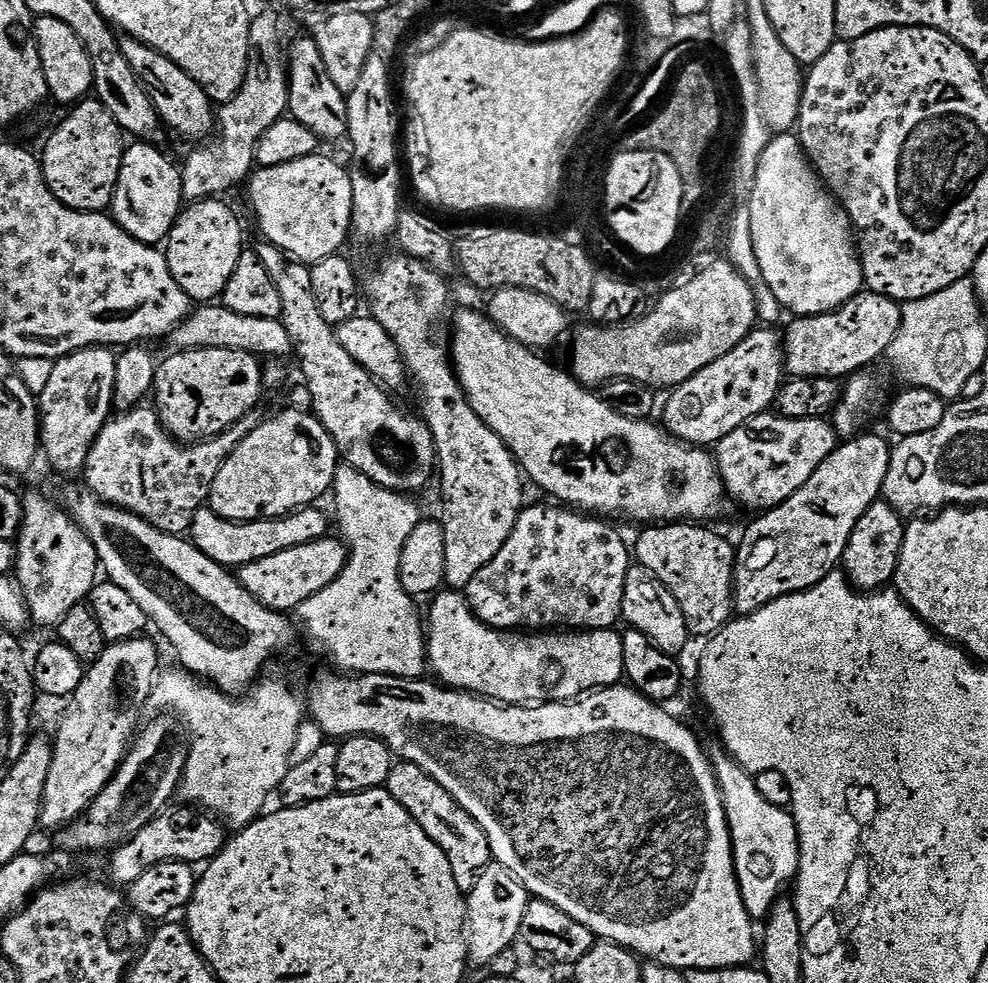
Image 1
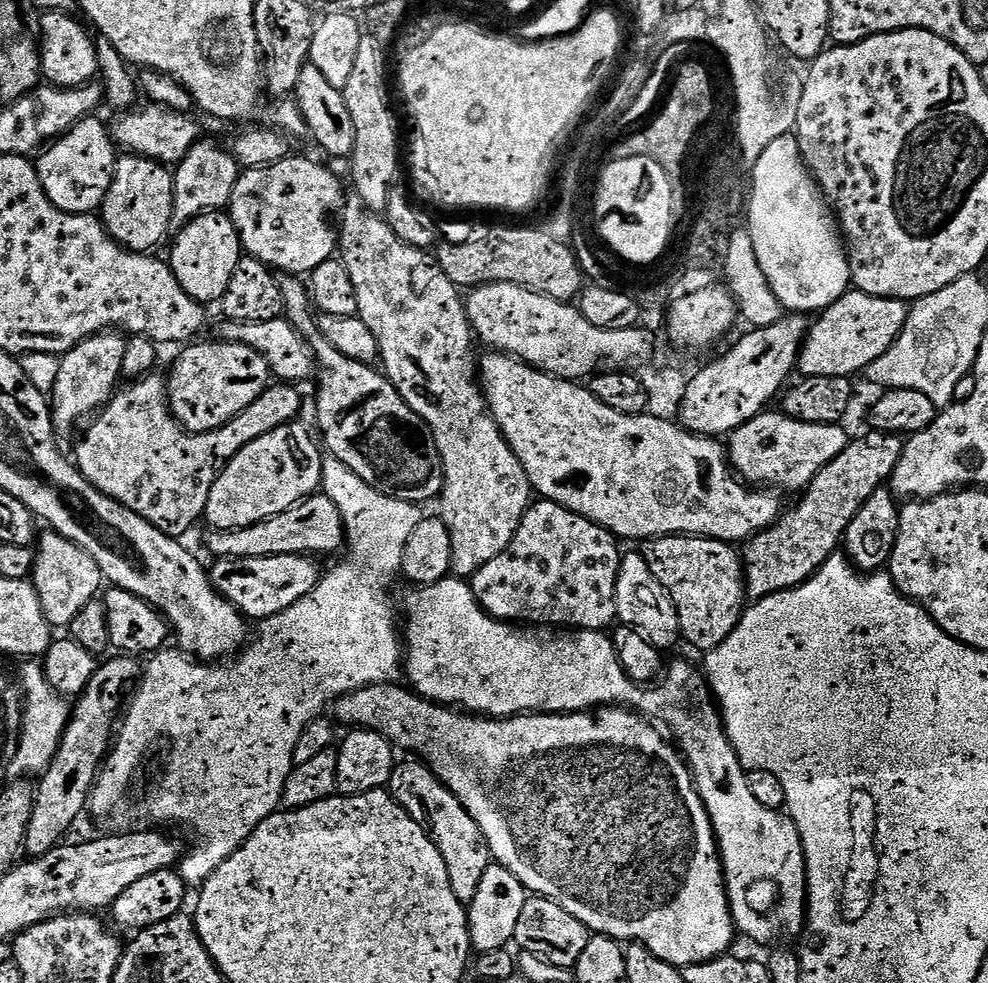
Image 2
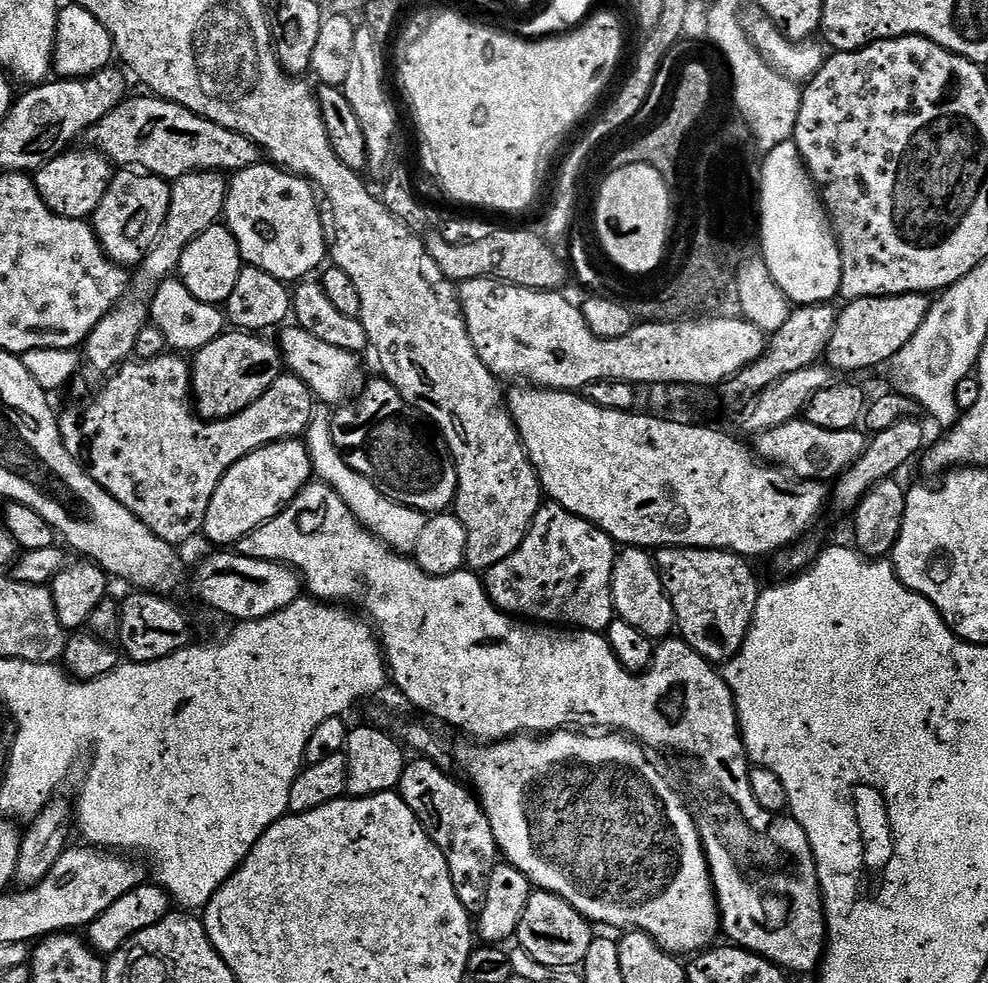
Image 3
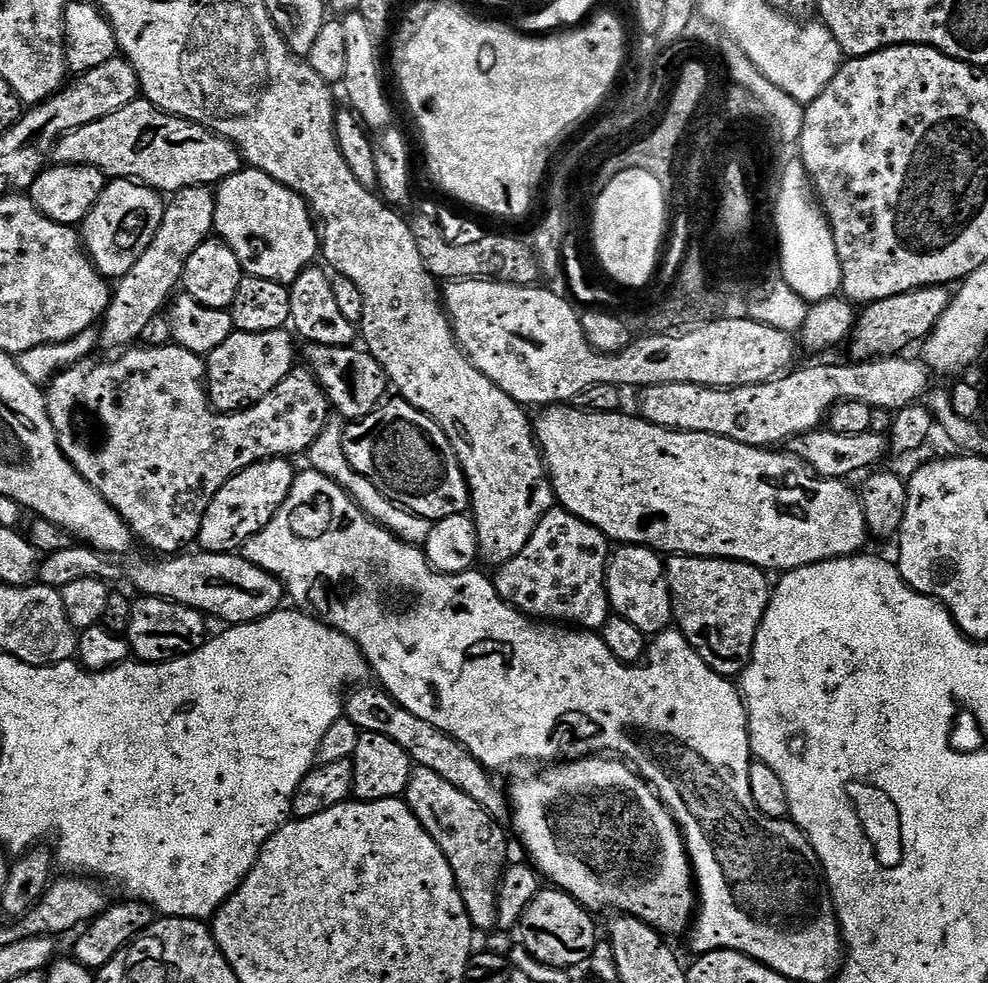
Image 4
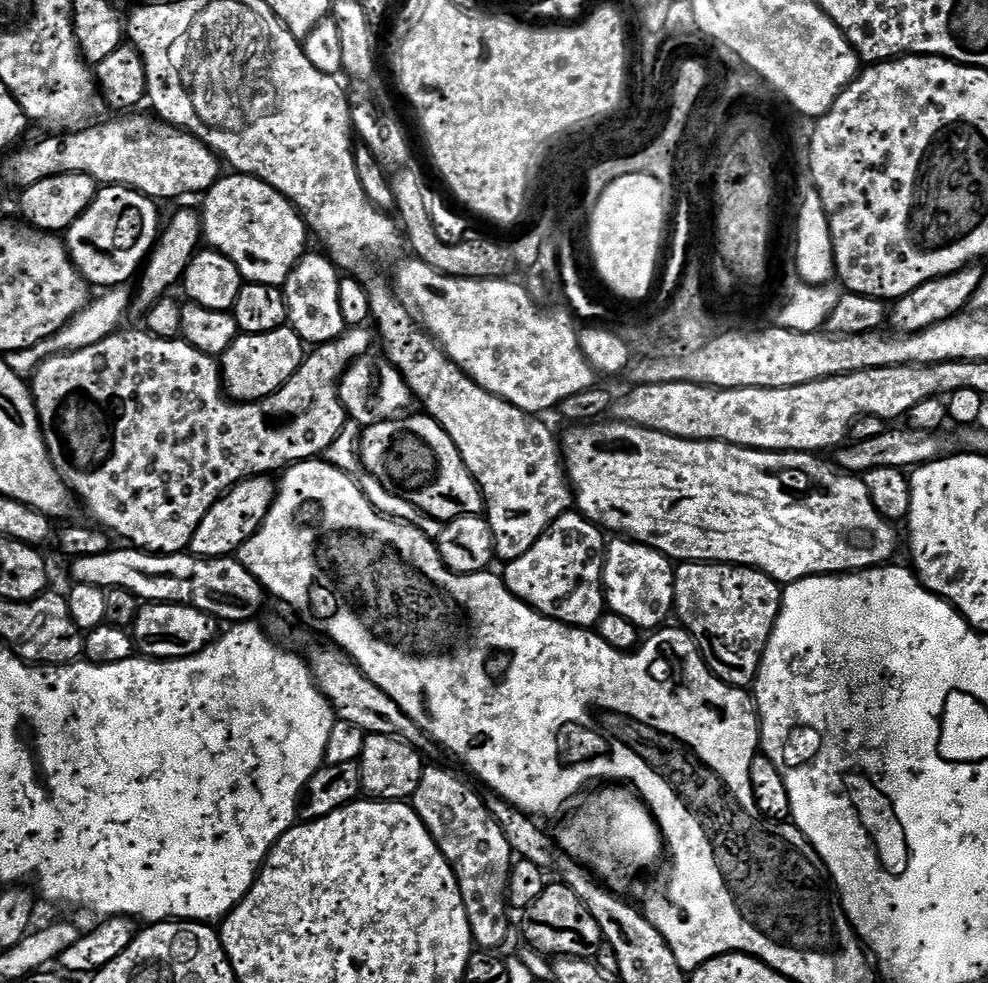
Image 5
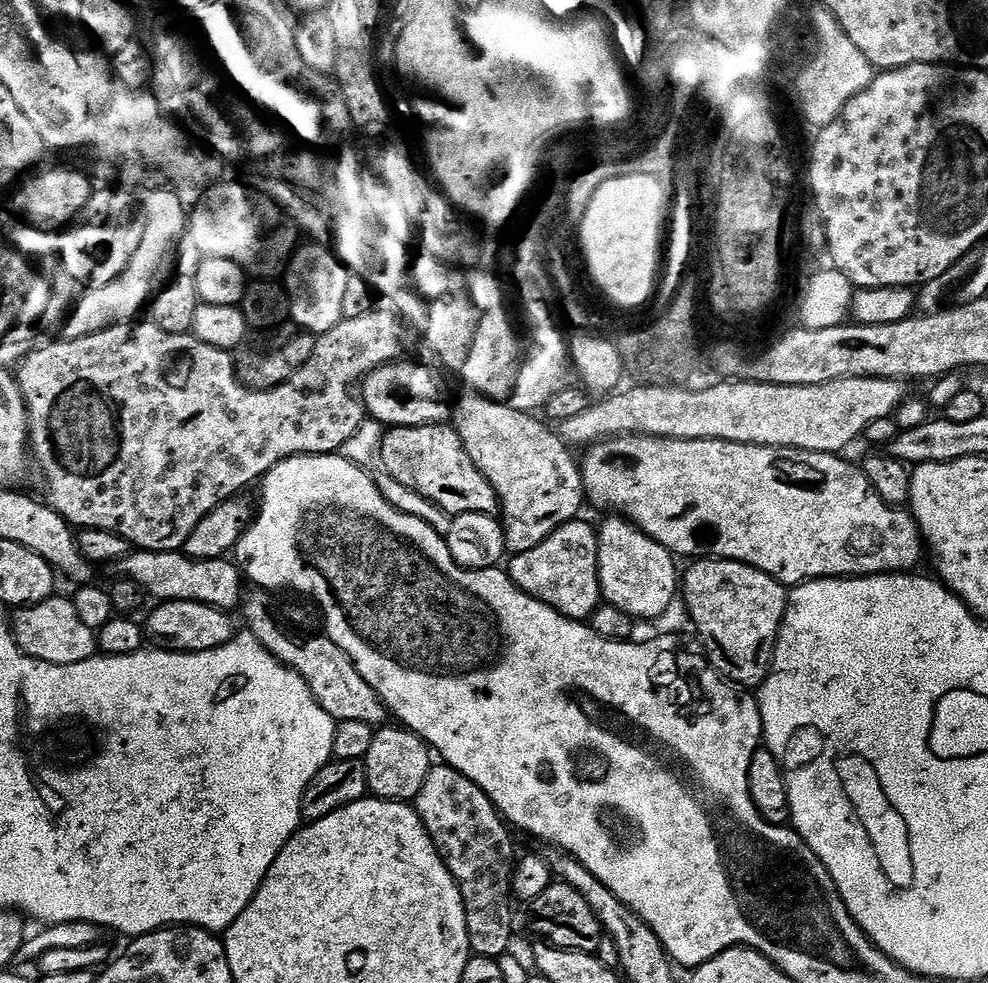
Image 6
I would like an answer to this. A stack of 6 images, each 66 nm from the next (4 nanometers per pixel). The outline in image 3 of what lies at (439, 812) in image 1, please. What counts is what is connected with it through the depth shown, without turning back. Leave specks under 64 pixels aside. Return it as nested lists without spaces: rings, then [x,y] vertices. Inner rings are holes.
[[[412,759],[405,763],[404,772],[400,775],[400,797],[410,810],[414,810],[430,839],[442,850],[461,902],[465,906],[483,905],[488,874],[498,860],[496,839],[488,816],[480,807],[479,799],[463,783],[455,784],[445,769],[436,767],[431,760]]]

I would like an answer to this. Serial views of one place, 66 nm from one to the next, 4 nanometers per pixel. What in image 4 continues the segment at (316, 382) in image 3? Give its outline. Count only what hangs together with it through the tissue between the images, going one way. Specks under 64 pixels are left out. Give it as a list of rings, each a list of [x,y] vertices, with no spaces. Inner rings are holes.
[[[314,344],[307,350],[309,351],[307,367],[320,383],[320,388],[327,396],[329,405],[346,421],[360,421],[385,399],[384,391],[389,391],[390,388],[388,376],[382,370],[379,362],[363,347],[335,348],[325,344]]]

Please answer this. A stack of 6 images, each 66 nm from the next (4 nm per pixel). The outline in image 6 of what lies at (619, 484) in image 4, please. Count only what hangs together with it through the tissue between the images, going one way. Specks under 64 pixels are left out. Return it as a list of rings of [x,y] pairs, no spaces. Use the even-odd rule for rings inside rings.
[[[614,436],[591,445],[592,449],[579,461],[580,473],[584,479],[584,491],[600,508],[618,510],[619,515],[640,531],[646,533],[669,552],[688,558],[715,558],[737,560],[754,566],[785,586],[803,584],[809,580],[825,578],[851,578],[853,576],[879,576],[881,574],[904,574],[922,560],[922,541],[916,521],[903,507],[887,504],[870,485],[863,467],[847,464],[840,454],[830,452],[807,452],[797,448],[771,448],[757,444],[738,442],[697,442],[694,440],[663,440],[660,436]]]

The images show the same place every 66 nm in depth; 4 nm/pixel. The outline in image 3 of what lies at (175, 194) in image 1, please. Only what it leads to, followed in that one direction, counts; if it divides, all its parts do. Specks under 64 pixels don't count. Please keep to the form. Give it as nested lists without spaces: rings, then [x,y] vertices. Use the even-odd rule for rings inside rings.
[[[124,170],[121,176],[113,175],[104,197],[90,218],[90,224],[108,259],[121,266],[139,265],[151,244],[153,244],[168,212],[172,197],[169,181],[160,176],[137,174]]]

